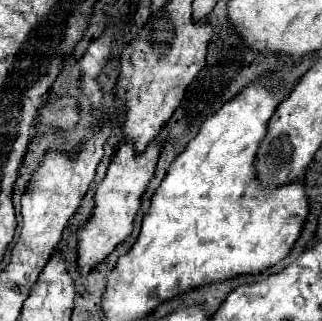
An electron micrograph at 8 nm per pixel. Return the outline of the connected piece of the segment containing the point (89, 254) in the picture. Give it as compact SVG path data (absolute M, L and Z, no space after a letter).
M153 140L143 154L135 152L133 142L121 144L115 150L113 160L107 168L107 176L103 178L103 182L95 190L93 216L91 216L89 224L79 230L79 244L77 244L79 258L77 258L77 264L79 264L81 274L87 274L93 266L103 262L113 252L113 248L133 232L133 220L135 220L135 214L141 208L141 198L145 194L145 188L147 188L149 180L153 178L161 148L163 148L163 144Z

